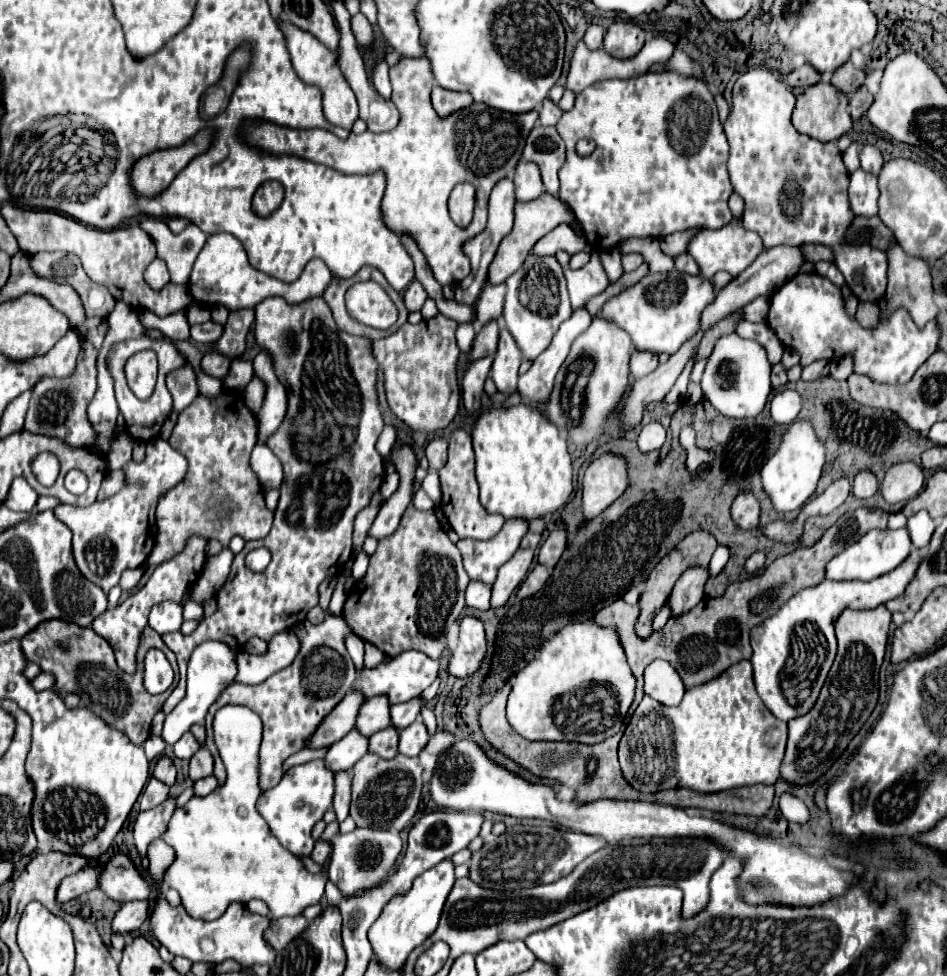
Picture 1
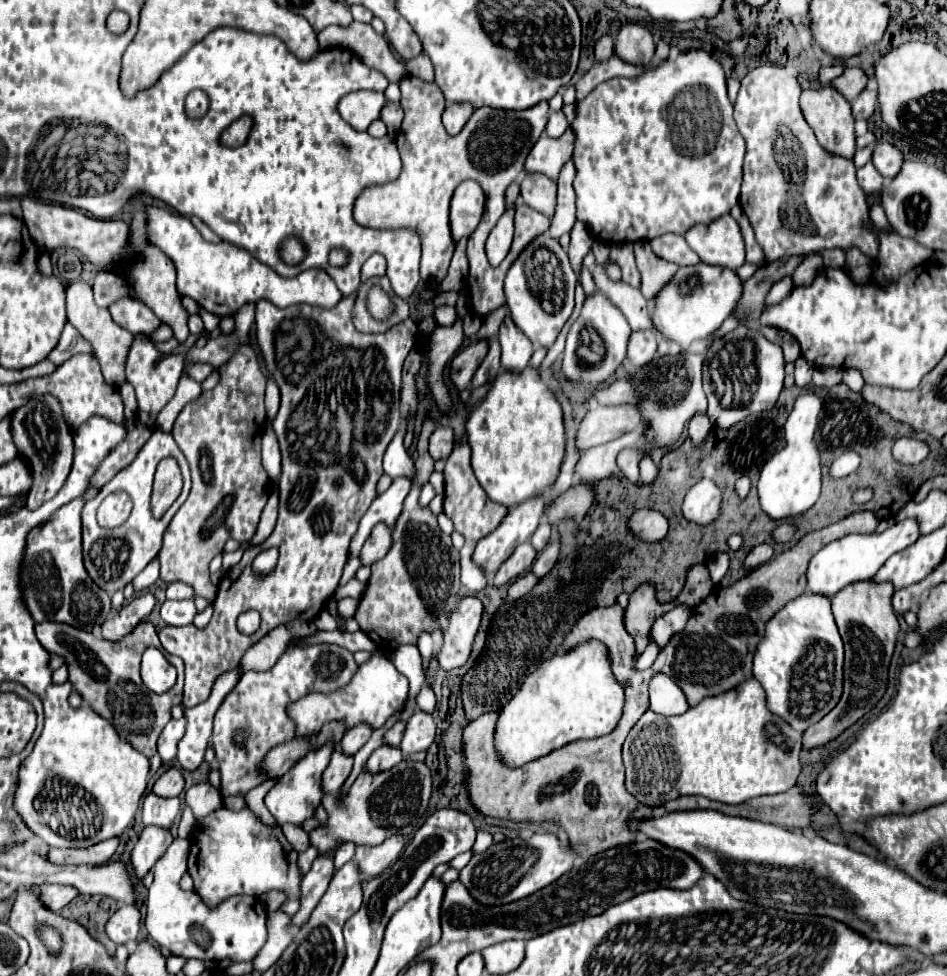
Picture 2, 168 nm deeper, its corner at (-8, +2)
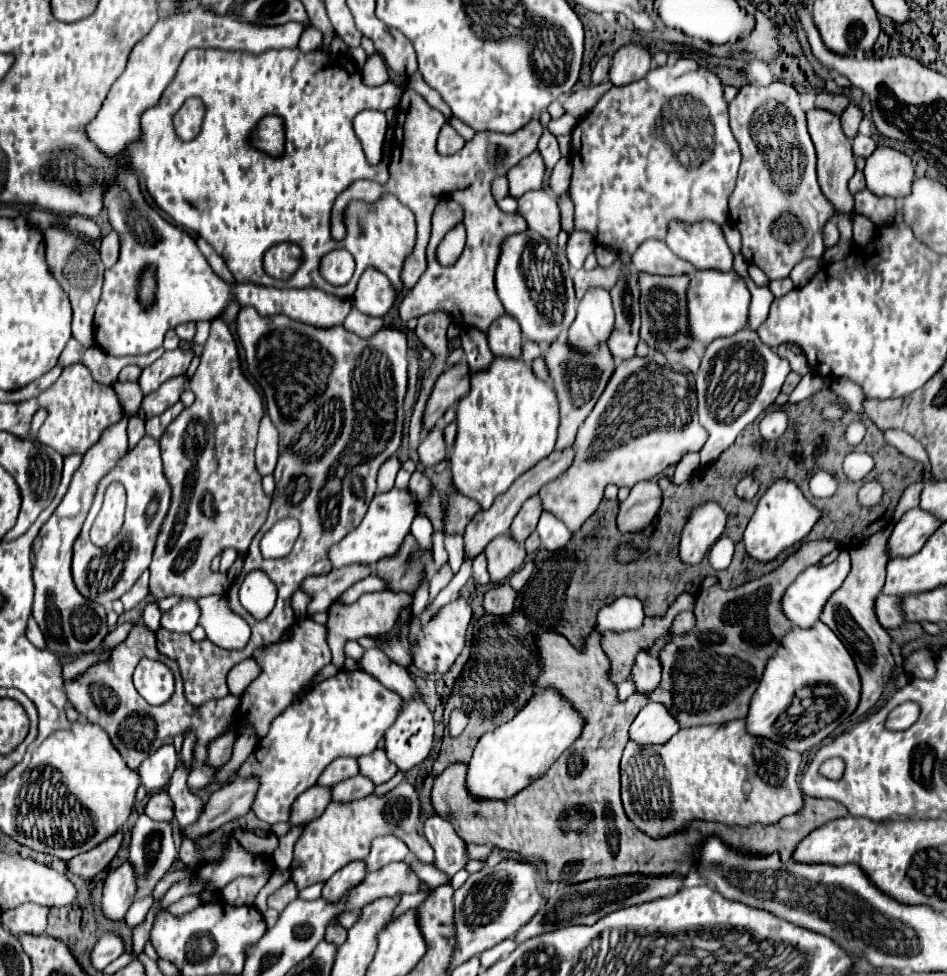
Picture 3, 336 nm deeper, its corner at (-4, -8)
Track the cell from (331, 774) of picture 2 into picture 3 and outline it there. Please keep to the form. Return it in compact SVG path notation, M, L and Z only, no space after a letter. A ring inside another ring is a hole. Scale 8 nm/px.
M322 786L308 788L292 804L292 820L288 820L288 824L304 826L304 824L316 820L324 812L328 802L330 802L330 788L322 788Z

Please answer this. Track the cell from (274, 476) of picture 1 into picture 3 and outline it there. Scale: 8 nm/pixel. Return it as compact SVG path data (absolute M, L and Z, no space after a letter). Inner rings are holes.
M266 414L260 422L258 446L256 446L256 468L262 476L272 474L278 460L278 432Z

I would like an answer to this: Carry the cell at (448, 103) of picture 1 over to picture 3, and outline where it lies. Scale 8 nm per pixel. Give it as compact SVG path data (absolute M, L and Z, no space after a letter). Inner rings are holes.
M444 124L444 128L440 130L440 136L438 136L438 152L456 154L464 144L466 144L466 140L450 124Z

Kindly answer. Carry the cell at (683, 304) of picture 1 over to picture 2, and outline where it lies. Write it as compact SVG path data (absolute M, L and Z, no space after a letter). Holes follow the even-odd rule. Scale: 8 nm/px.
M708 264L678 268L672 280L654 298L652 304L654 330L664 340L680 344L680 348L686 350L692 342L704 340L720 328L720 324L732 314L734 306L738 304L740 294L742 294L742 282L734 270Z

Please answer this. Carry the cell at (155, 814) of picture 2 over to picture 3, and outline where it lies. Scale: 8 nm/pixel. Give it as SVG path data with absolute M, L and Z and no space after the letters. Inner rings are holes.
M142 814L132 830L132 842L130 842L130 856L128 862L136 870L136 900L146 898L154 892L156 884L164 878L164 874L172 868L174 860L178 856L174 838L172 838L172 824L168 822L156 822L150 820L146 814Z

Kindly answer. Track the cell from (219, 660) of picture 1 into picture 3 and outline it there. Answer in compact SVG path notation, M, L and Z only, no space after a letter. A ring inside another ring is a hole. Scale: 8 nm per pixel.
M162 746L158 752L150 754L136 772L140 774L140 784L146 788L146 792L154 794L166 790L174 768L176 768L174 746Z

